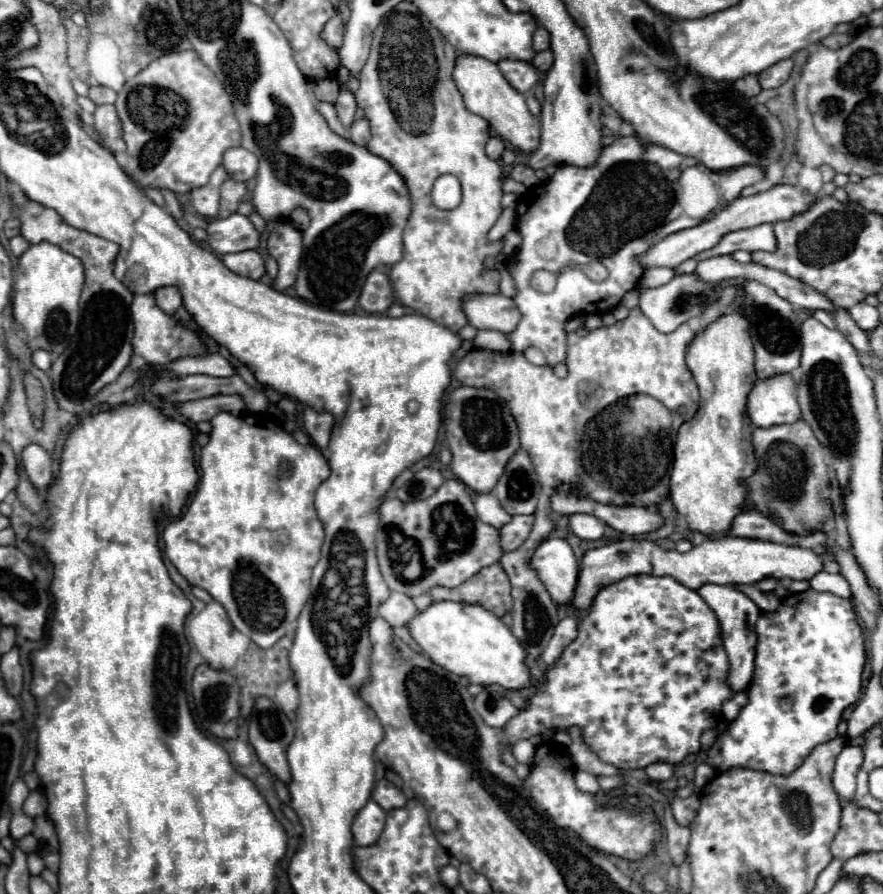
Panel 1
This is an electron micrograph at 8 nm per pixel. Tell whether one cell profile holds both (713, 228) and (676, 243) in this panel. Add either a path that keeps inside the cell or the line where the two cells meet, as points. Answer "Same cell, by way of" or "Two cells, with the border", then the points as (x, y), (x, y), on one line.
Same cell, by way of (694, 234)

